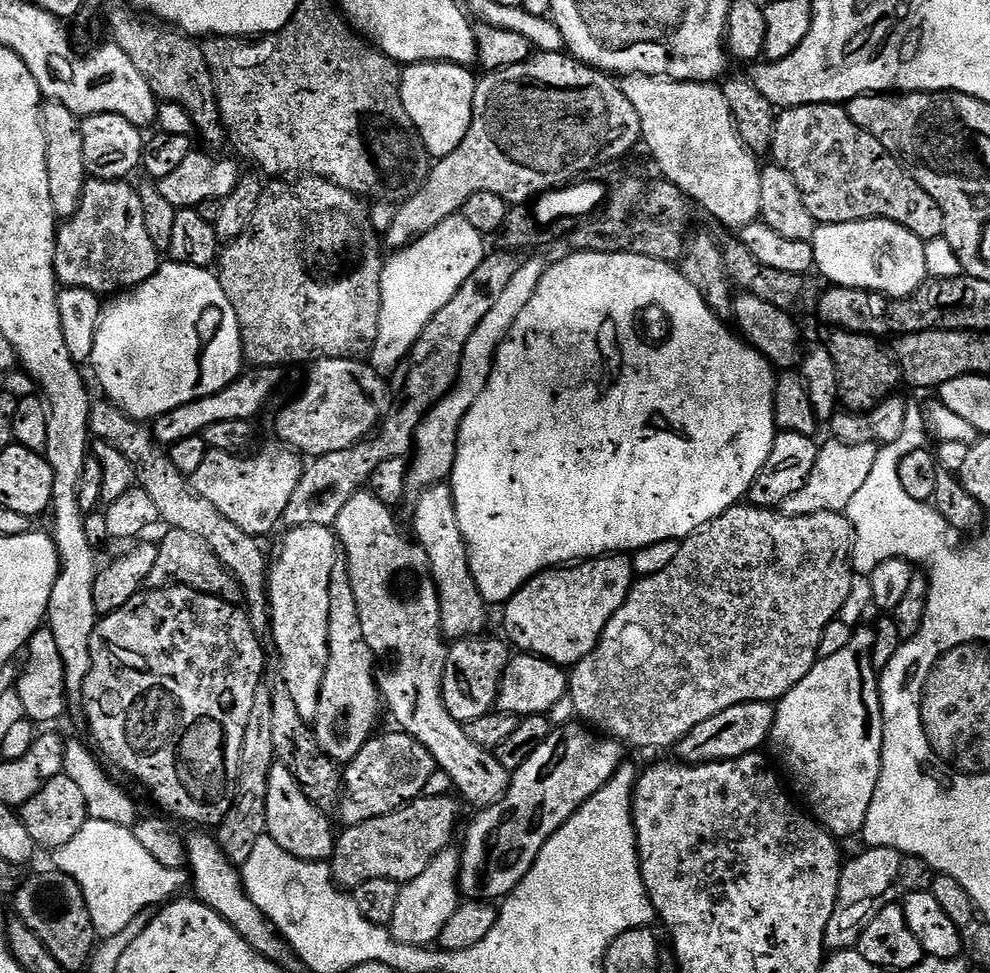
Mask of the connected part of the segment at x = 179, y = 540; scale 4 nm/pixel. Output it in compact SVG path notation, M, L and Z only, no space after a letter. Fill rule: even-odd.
M168 528L165 533L158 540L158 562L154 562L154 570L150 570L150 578L146 581L149 589L193 588L196 592L204 592L231 604L243 601L244 591L236 583L234 574L230 574L228 567L193 532Z

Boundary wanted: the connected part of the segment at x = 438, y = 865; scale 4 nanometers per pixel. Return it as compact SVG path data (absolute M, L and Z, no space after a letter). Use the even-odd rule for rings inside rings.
M449 846L438 853L434 862L418 874L409 884L400 889L398 906L394 906L394 918L390 925L392 939L397 944L414 944L417 946L432 946L437 943L450 918L459 910L462 903L462 893L458 883L460 875L460 854L455 847Z

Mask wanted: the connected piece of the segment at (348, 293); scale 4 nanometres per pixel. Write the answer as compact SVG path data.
M305 175L291 182L269 184L272 185L269 188L267 185L266 191L260 197L258 210L254 210L254 218L250 218L250 226L246 226L244 233L231 241L218 257L218 279L226 298L230 298L230 306L234 306L234 314L240 323L240 337L244 343L245 361L252 366L279 368L287 366L286 364L308 366L318 360L333 360L334 358L350 360L367 357L378 338L378 322L382 310L382 270L386 259L381 233L380 236L376 233L376 228L372 225L372 216L368 213L369 205L361 197L346 191L345 188L339 188L329 180L322 180L318 176Z

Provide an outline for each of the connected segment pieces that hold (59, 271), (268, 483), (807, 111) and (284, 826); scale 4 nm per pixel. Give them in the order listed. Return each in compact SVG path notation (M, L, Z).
M89 179L78 210L59 225L54 270L64 288L85 288L97 294L119 294L137 288L160 269L162 254L150 242L142 219L140 193L123 180Z
M287 447L268 448L261 456L247 460L247 455L231 456L225 452L209 450L206 462L194 470L190 478L192 491L208 502L222 518L228 518L238 526L238 530L246 530L246 534L264 538L283 521L284 511L290 503L290 497L302 482L302 474L306 467L301 453Z
M803 104L797 108L783 109L776 117L770 156L779 168L794 178L794 182L798 182L802 202L806 202L806 210L810 210L817 225L893 220L898 226L910 230L910 234L919 240L927 242L943 237L944 215L938 202L934 202L934 198L930 198L930 194L918 186L907 167L888 153L882 142L874 138L874 134L862 130L862 126L852 121L847 107L838 104Z
M278 762L270 770L266 786L266 826L271 836L286 854L294 854L299 860L327 861L336 849L336 836L332 832L329 817L306 798L302 786L296 781L296 774L287 763Z

